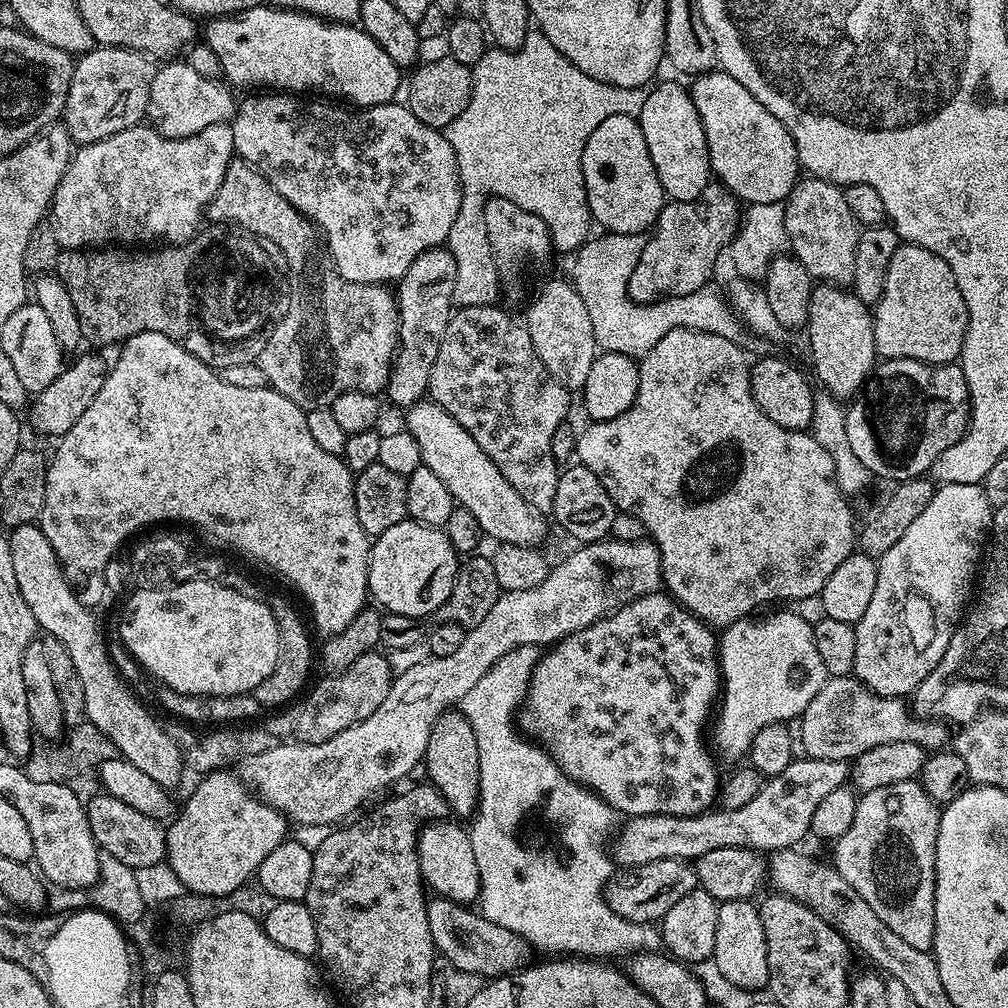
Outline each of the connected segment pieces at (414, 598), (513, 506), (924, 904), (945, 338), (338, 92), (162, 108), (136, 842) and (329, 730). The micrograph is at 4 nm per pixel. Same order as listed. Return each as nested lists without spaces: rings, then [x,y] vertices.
[[[406,519],[375,537],[370,547],[368,591],[385,613],[427,618],[450,598],[458,571],[458,553],[443,530]]]
[[[431,398],[419,400],[413,408],[407,409],[406,416],[408,416],[406,431],[414,434],[418,442],[418,450],[422,450],[423,467],[434,470],[434,474],[442,478],[446,490],[450,490],[453,501],[459,507],[470,510],[474,518],[478,518],[478,526],[482,526],[485,537],[493,536],[500,544],[513,544],[527,548],[542,545],[541,543],[548,536],[548,524],[540,517],[543,515],[538,514],[537,509],[531,508],[518,494],[518,490],[514,490],[514,486],[510,486],[510,482],[502,478],[502,470],[498,470],[498,466],[494,466],[494,462],[486,458],[482,446],[478,446],[478,442],[474,442],[474,438],[470,438],[470,434],[466,434],[466,430],[458,426],[458,422],[454,422],[454,418],[450,418],[450,414],[446,414],[446,410],[442,410],[440,404],[435,404]]]
[[[919,779],[894,782],[894,786],[870,790],[857,799],[850,830],[846,830],[834,844],[836,871],[850,882],[853,890],[870,905],[870,910],[874,910],[898,938],[923,952],[931,952],[934,942],[934,882],[940,813],[941,809],[926,794]]]
[[[901,243],[900,248],[894,250],[894,258],[890,258],[890,266],[884,275],[884,289],[872,312],[872,325],[877,353],[884,360],[910,358],[927,364],[959,361],[968,329],[968,311],[962,290],[958,290],[954,270],[950,270],[950,266],[946,266],[946,262],[938,258],[938,254],[917,244]]]
[[[275,6],[251,8],[233,16],[218,16],[205,24],[208,25],[202,28],[203,43],[218,54],[220,71],[229,85],[248,88],[244,90],[283,90],[288,94],[312,94],[317,88],[321,97],[335,98],[358,108],[393,103],[397,99],[396,91],[399,88],[401,91],[402,69],[359,26],[329,22],[320,16],[311,16],[309,12],[293,12],[290,8]]]
[[[187,62],[165,63],[157,67],[156,77],[150,86],[147,123],[158,134],[175,140],[198,134],[198,130],[206,130],[206,126],[229,123],[236,114],[238,100],[227,90],[219,79],[202,78],[202,74],[197,74]]]
[[[103,794],[93,796],[88,800],[86,811],[90,822],[90,834],[94,834],[94,842],[101,852],[112,854],[133,869],[165,863],[166,828],[161,821],[146,818],[146,814],[132,809],[131,806],[126,806],[126,802]]]
[[[376,650],[367,652],[345,672],[325,675],[325,680],[312,693],[309,691],[303,697],[304,705],[301,706],[300,717],[296,720],[295,739],[299,743],[326,742],[351,724],[370,718],[370,714],[374,714],[374,710],[378,710],[378,706],[386,702],[386,694],[390,694],[394,679],[394,669],[389,657],[379,656],[378,653],[380,652]]]

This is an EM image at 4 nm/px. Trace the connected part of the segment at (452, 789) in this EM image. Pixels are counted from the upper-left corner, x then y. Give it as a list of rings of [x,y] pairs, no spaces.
[[[449,710],[434,722],[434,730],[430,734],[430,742],[426,742],[422,764],[423,767],[428,767],[427,779],[442,794],[442,798],[446,798],[449,809],[457,817],[471,817],[480,802],[478,738],[474,738],[474,730],[463,712]]]

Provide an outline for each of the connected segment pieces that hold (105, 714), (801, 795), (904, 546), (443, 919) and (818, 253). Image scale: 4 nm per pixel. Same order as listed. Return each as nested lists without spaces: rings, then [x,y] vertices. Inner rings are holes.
[[[39,523],[23,524],[11,529],[7,533],[7,538],[10,542],[10,554],[14,561],[14,578],[18,581],[18,590],[22,594],[26,606],[30,606],[30,614],[34,614],[37,629],[41,633],[58,638],[58,642],[62,642],[62,646],[66,646],[66,654],[70,654],[70,662],[74,662],[74,670],[78,670],[78,678],[82,682],[82,694],[86,694],[86,720],[112,740],[117,753],[123,759],[134,762],[134,766],[138,766],[138,770],[145,772],[148,777],[154,778],[154,782],[158,782],[158,786],[169,790],[179,789],[186,767],[179,746],[175,744],[171,731],[167,727],[164,729],[148,713],[147,706],[140,704],[139,698],[120,681],[120,676],[116,673],[111,658],[108,657],[108,644],[104,641],[103,634],[100,633],[100,624],[96,621],[97,613],[93,609],[87,608],[77,598],[75,590],[64,576],[64,568],[54,554],[54,546],[50,546],[50,542],[46,542],[46,534],[42,534]]]
[[[811,758],[793,759],[792,764],[786,766],[786,770],[782,770],[782,774],[765,779],[762,790],[758,790],[758,795],[751,802],[746,802],[746,806],[699,812],[697,816],[654,814],[653,816],[627,817],[619,825],[615,835],[611,837],[611,840],[613,840],[612,844],[610,840],[610,855],[617,865],[624,868],[633,868],[634,866],[642,866],[646,862],[658,862],[659,860],[686,860],[694,862],[702,854],[707,854],[710,850],[722,850],[722,846],[753,848],[753,850],[761,854],[792,850],[799,845],[796,843],[804,835],[807,837],[811,833],[814,810],[818,810],[818,806],[822,806],[823,800],[832,791],[845,787],[849,780],[849,761],[814,760]]]
[[[941,484],[937,487],[934,498],[930,498],[930,506],[926,506],[926,510],[922,510],[922,514],[918,514],[918,518],[914,518],[914,523],[906,529],[906,534],[902,534],[902,538],[898,538],[897,544],[890,546],[890,550],[886,550],[886,554],[879,557],[878,586],[874,586],[874,598],[870,598],[870,607],[867,608],[866,614],[862,614],[862,618],[854,625],[856,630],[856,649],[854,650],[852,672],[856,679],[864,687],[870,689],[871,692],[876,693],[878,696],[907,697],[909,694],[915,693],[916,687],[930,674],[930,670],[934,670],[934,666],[938,666],[942,654],[946,654],[946,646],[950,646],[950,638],[958,631],[962,613],[973,595],[974,581],[978,576],[976,563],[979,560],[981,563],[982,553],[985,551],[986,541],[990,536],[993,511],[992,503],[986,498],[986,494],[980,484]]]
[[[436,896],[428,902],[428,921],[430,938],[437,953],[443,959],[445,956],[448,959],[445,961],[458,970],[481,978],[495,978],[519,972],[522,966],[529,963],[530,945],[521,936],[510,930],[502,930],[471,907],[456,904],[444,896]]]
[[[809,175],[807,178],[797,179],[796,185],[787,200],[783,201],[786,222],[784,234],[787,247],[791,255],[806,266],[813,281],[825,284],[851,285],[854,278],[854,250],[858,246],[861,229],[858,227],[854,214],[850,214],[850,206],[846,206],[844,188],[839,184],[832,184],[828,180],[820,180],[817,176]]]

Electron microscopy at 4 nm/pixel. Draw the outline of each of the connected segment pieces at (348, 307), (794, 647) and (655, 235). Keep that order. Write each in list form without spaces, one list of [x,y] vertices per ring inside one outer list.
[[[233,158],[230,162],[230,166],[226,170],[226,178],[222,178],[222,186],[218,186],[218,194],[214,194],[214,198],[208,203],[206,216],[216,226],[241,224],[245,228],[243,230],[245,233],[251,234],[256,238],[264,237],[274,241],[279,249],[286,254],[287,261],[289,262],[290,279],[292,278],[292,297],[288,300],[288,309],[284,312],[284,318],[275,326],[270,336],[265,337],[262,352],[256,361],[259,368],[266,374],[271,387],[275,388],[276,391],[283,394],[284,397],[294,402],[305,412],[310,409],[331,407],[334,399],[338,398],[338,395],[343,392],[371,392],[373,394],[380,394],[387,389],[388,379],[392,373],[392,361],[396,359],[396,350],[400,346],[399,306],[397,304],[397,297],[394,295],[391,287],[382,284],[355,284],[346,278],[342,278],[342,274],[338,274],[336,265],[333,264],[332,258],[328,254],[327,247],[322,243],[322,236],[316,225],[308,217],[303,216],[294,206],[290,206],[290,202],[286,202],[286,198],[282,198],[282,194],[278,194],[278,190],[274,190],[274,186],[270,186],[270,182],[259,170],[239,158]]]
[[[772,612],[769,616],[759,616],[736,620],[718,636],[718,669],[722,691],[718,696],[720,713],[716,716],[716,725],[710,728],[710,744],[721,761],[743,761],[748,755],[748,747],[754,742],[754,734],[758,734],[762,726],[803,716],[806,706],[810,706],[814,694],[818,694],[826,679],[809,621],[804,621],[796,612]]]
[[[713,182],[690,202],[677,200],[665,203],[664,209],[658,214],[654,227],[651,229],[645,249],[642,250],[634,272],[630,274],[628,294],[629,298],[640,303],[654,303],[656,300],[666,299],[668,296],[688,295],[709,283],[712,271],[720,260],[720,255],[725,255],[726,249],[731,245],[732,239],[740,229],[742,215],[741,201],[737,200],[723,184]]]

